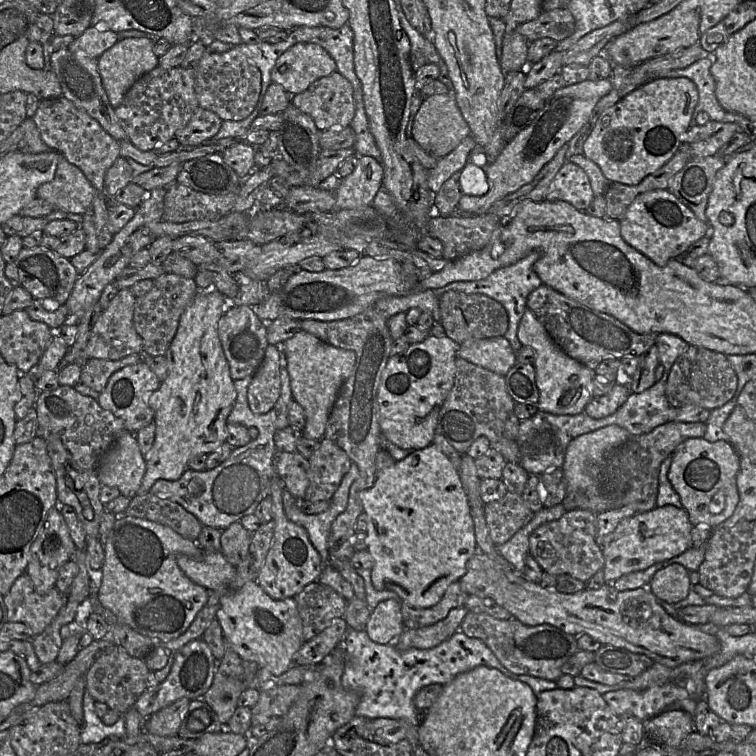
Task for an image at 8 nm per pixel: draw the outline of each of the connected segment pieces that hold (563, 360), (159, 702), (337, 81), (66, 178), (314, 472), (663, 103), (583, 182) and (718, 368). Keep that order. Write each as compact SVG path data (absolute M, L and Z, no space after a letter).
M527 307L519 322L517 337L522 346L528 346L535 352L534 367L536 371L536 385L539 390L538 411L554 415L577 415L584 411L591 400L591 383L595 378L594 369L591 369L577 360L568 356L551 338L545 327L537 319L535 314Z
M195 639L174 653L174 661L166 679L154 688L146 689L132 705L143 718L149 718L155 712L167 707L180 698L202 699L213 682L217 670L217 659L202 639Z
M338 71L292 95L290 102L309 115L320 131L350 126L354 117L353 87Z
M60 154L54 178L38 187L37 198L52 204L54 210L83 215L96 192L84 173Z
M323 437L308 461L309 486L303 499L311 502L331 500L350 469L351 459L336 443Z
M686 77L650 80L600 114L584 141L583 155L600 167L610 183L636 185L678 151L698 99L696 85Z
M566 161L551 182L545 199L562 200L579 211L585 211L595 195L587 173L578 165Z
M690 345L670 368L665 395L672 407L697 405L713 410L730 401L737 389L737 376L724 354Z

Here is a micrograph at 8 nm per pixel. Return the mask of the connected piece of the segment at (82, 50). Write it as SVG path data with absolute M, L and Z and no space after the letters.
M90 26L82 35L74 39L68 49L73 53L98 59L118 40L116 32L111 30L99 30L95 26Z

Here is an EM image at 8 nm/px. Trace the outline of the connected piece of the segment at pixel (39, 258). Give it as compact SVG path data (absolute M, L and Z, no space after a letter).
M40 245L23 247L14 264L21 286L34 299L49 298L59 305L66 304L79 277L70 259Z

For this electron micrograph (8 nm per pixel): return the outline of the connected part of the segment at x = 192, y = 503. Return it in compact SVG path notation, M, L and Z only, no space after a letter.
M280 347L281 392L273 408L265 414L251 411L247 399L248 387L252 376L234 380L237 397L227 418L227 424L241 424L245 427L256 427L258 436L244 446L236 447L230 456L219 466L205 471L187 469L178 480L158 479L152 485L150 493L161 499L169 499L181 505L193 514L203 526L226 529L246 515L253 514L259 503L270 495L272 480L278 476L274 465L277 452L274 443L276 431L290 425L288 408L293 400L290 376L287 370L287 359Z

